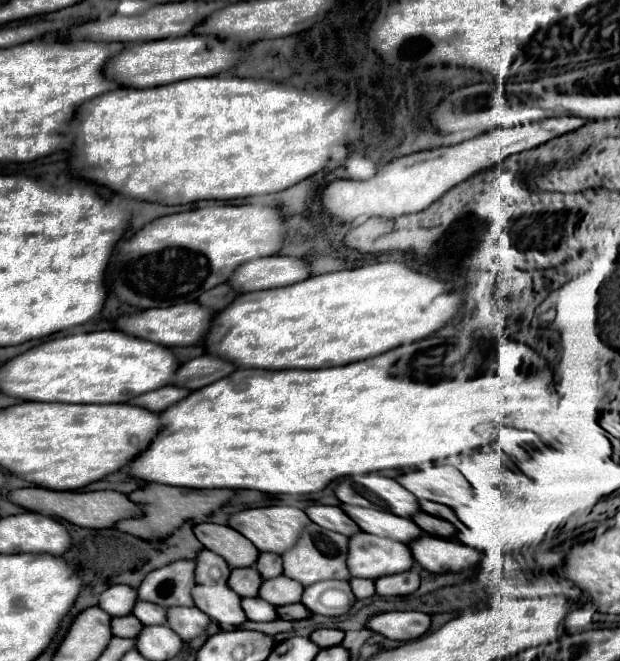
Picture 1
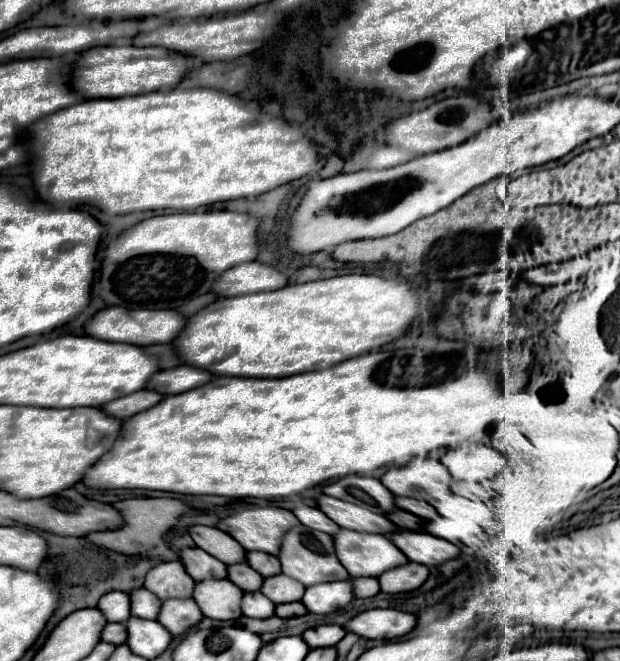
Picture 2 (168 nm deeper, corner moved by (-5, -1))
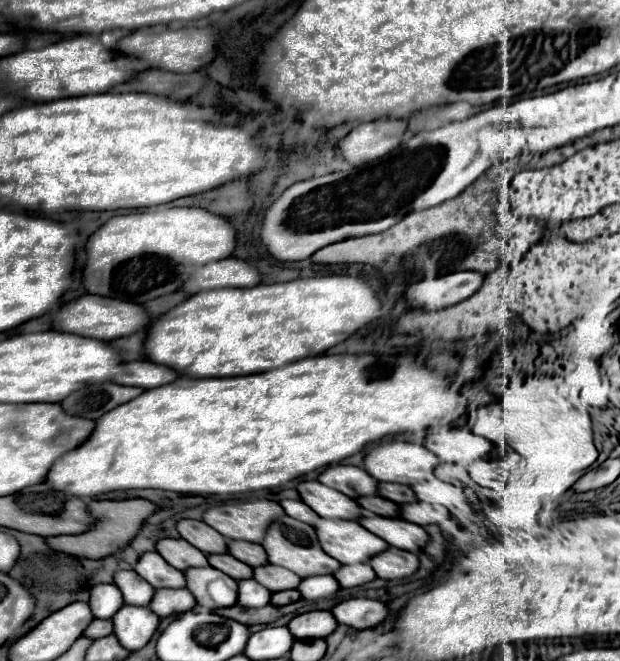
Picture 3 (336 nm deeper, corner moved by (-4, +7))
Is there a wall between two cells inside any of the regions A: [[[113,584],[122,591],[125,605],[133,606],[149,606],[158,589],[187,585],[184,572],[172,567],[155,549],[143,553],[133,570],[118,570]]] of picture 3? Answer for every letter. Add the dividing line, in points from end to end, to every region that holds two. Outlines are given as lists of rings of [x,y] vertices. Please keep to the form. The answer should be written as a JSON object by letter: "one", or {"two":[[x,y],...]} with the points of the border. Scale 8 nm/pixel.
{"A":{"two":[[132,570],[144,579],[156,590]]}}

